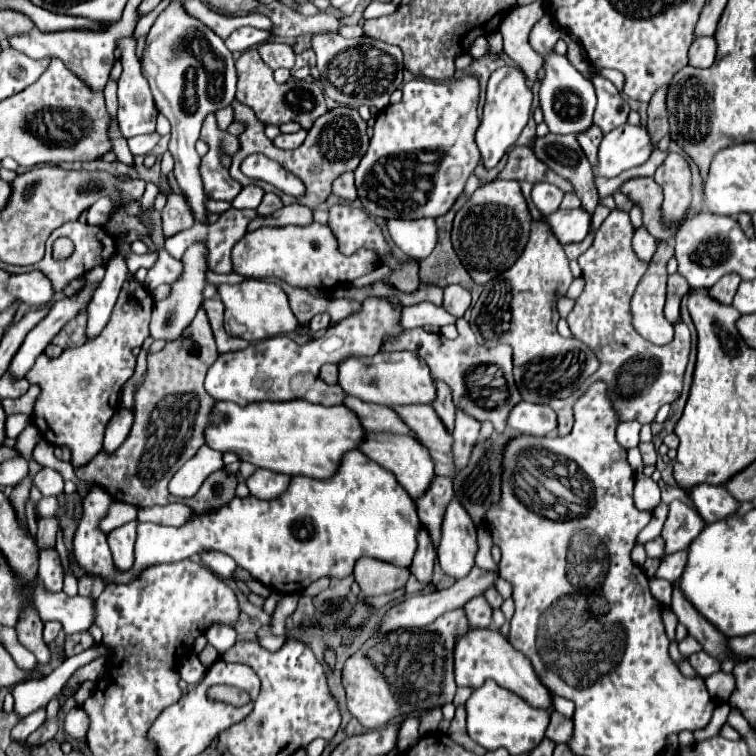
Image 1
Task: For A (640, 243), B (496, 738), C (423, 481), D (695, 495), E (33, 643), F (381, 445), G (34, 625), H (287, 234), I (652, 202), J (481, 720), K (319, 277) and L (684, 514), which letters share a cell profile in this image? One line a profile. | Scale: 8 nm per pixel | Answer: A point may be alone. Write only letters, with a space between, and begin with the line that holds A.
A
B J
C F
D
E G
H K
I
L

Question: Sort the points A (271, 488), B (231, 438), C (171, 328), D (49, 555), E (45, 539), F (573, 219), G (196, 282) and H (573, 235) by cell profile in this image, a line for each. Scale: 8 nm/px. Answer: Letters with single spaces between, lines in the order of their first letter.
A
B
C G
D
E
F H

